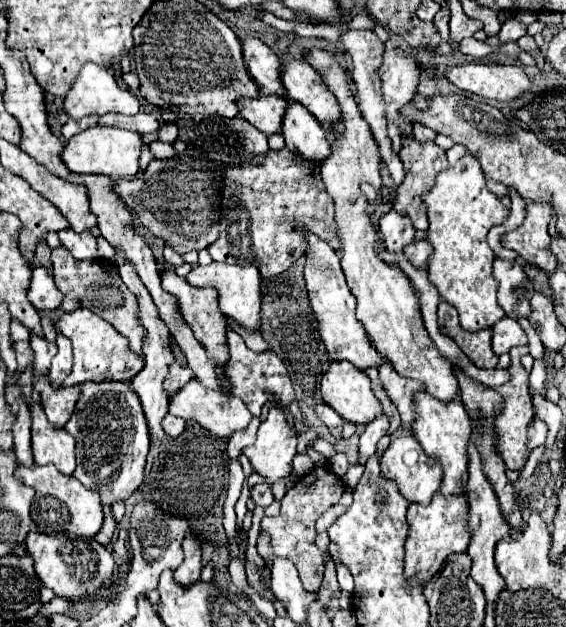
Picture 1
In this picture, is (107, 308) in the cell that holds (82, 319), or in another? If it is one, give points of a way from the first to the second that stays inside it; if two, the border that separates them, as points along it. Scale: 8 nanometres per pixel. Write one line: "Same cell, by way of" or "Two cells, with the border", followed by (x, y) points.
Two cells, with the border (64, 313), (73, 313), (78, 309), (88, 308), (90, 311), (96, 312), (96, 315), (100, 315), (102, 319), (105, 319), (118, 333), (121, 333)

